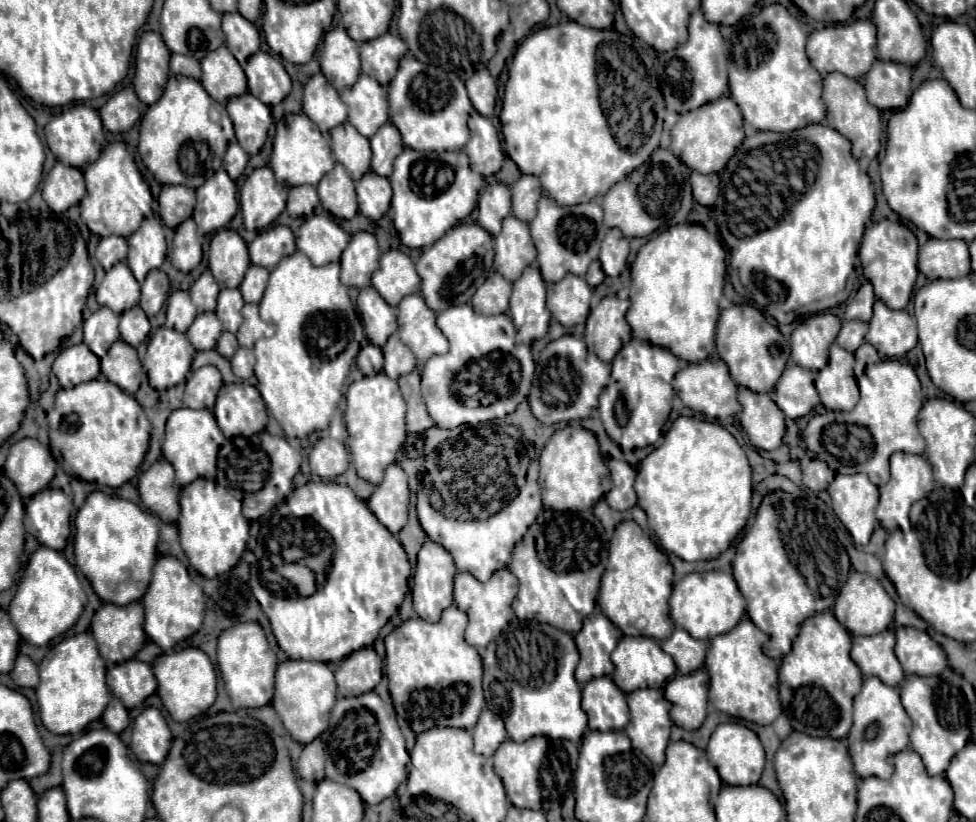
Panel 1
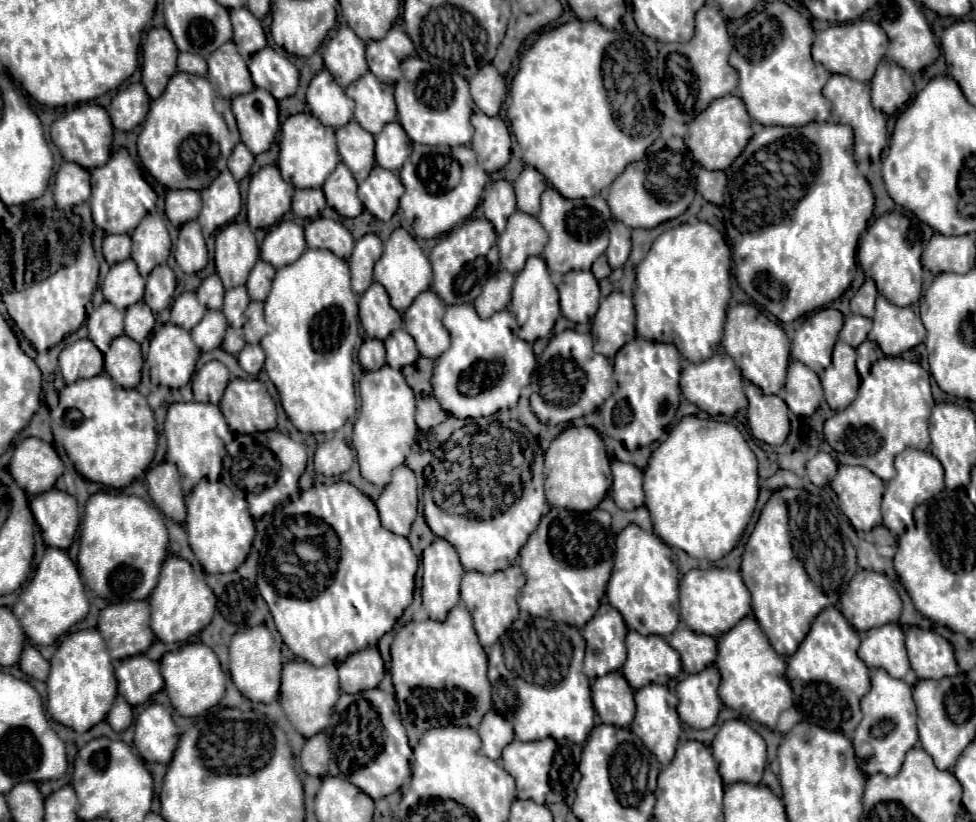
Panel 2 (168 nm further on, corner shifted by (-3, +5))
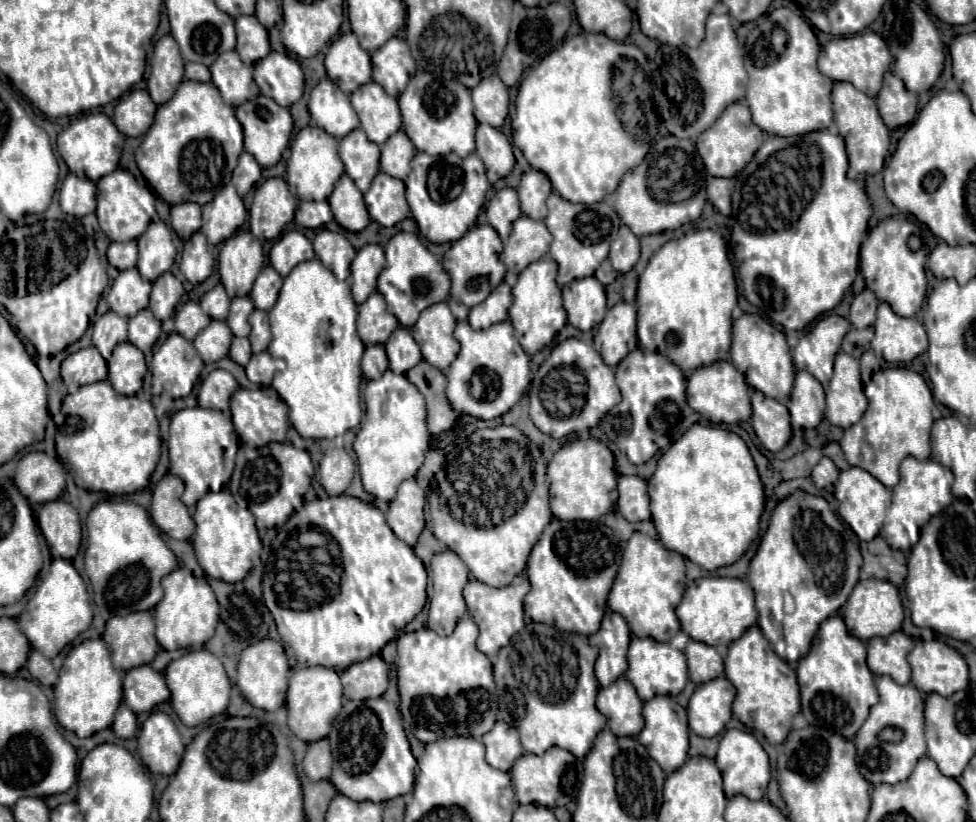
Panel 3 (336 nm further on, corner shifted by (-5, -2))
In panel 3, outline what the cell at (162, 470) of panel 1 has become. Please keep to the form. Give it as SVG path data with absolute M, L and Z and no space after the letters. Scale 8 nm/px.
M164 475L152 495L152 521L172 539L186 541L194 535L194 521L182 503L184 483L176 475Z

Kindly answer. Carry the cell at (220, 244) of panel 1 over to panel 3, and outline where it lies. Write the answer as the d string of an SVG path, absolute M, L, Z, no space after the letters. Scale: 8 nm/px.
M240 231L224 241L218 257L218 273L226 293L230 297L248 295L265 262L262 243L250 231Z

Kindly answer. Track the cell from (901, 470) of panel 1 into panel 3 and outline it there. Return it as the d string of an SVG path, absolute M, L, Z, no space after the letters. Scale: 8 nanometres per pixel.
M906 457L900 463L900 481L892 489L892 505L886 513L884 527L882 527L882 537L886 539L890 549L904 551L904 553L910 551L910 547L918 541L920 529L938 511L942 511L942 507L948 507L952 503L952 499L954 499L952 491L950 491L952 479L954 477L950 475L950 469L942 467L940 463L936 463L932 459L918 461L914 457Z

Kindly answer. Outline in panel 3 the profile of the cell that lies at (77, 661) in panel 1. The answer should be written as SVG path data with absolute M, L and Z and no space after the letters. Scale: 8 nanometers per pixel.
M102 639L82 641L78 647L74 647L68 653L60 669L60 679L54 685L54 695L56 695L54 715L58 723L64 729L74 731L78 737L90 737L110 727L114 713L122 701L123 676L124 672L114 666L112 655L108 647L102 643Z

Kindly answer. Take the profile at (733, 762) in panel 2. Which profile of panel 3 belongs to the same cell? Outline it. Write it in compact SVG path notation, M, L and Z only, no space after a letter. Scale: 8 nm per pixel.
M728 729L720 739L720 749L716 755L716 767L724 779L724 795L730 799L734 795L746 795L748 799L762 799L770 783L770 763L768 755L752 733L740 729Z

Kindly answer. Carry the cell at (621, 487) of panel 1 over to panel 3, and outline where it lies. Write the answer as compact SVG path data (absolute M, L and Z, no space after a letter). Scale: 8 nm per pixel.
M618 477L618 505L616 511L628 521L650 519L650 499L646 493L646 481L642 477Z

